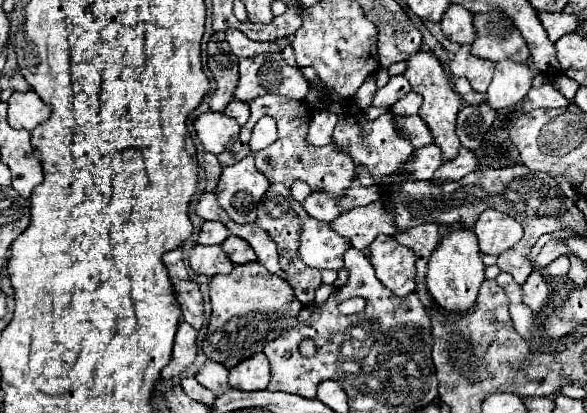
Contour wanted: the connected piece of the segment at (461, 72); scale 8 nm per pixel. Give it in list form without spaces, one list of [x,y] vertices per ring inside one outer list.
[[[465,44],[459,48],[455,58],[449,62],[449,68],[455,78],[467,78],[469,84],[473,86],[473,90],[483,94],[493,78],[495,64],[489,60],[483,60],[483,58],[475,58],[471,54],[471,46]]]

